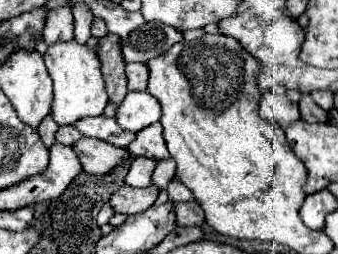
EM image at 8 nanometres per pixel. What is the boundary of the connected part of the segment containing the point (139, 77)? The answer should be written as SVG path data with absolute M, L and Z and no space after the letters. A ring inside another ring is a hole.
M127 64L127 80L129 90L147 90L149 70L145 64Z

